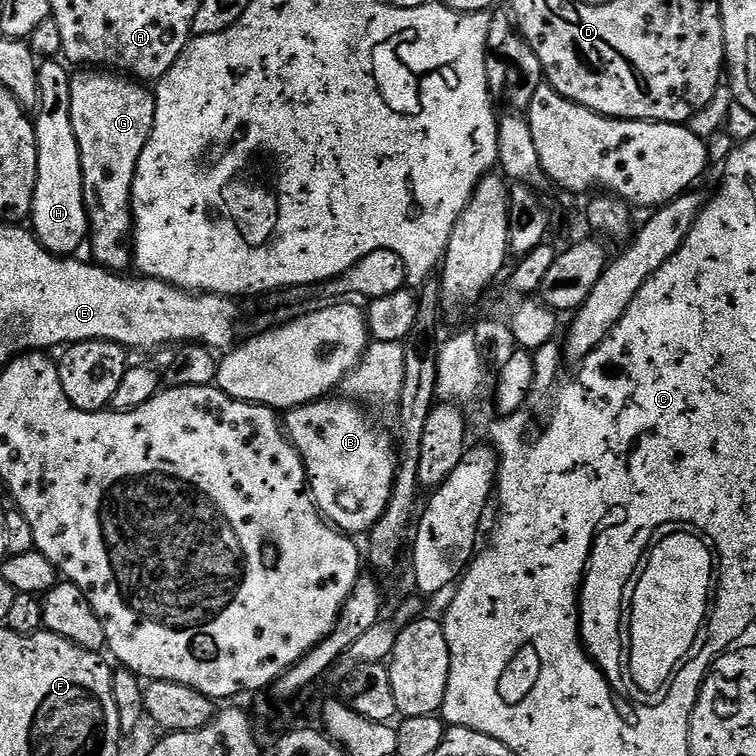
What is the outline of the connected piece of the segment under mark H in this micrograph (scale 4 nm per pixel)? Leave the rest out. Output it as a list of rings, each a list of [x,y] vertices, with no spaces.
[[[48,58],[38,70],[38,96],[40,103],[34,109],[36,149],[38,150],[38,170],[32,199],[30,228],[40,245],[55,256],[71,257],[80,247],[84,248],[89,239],[88,216],[84,205],[84,179],[82,178],[82,158],[78,150],[78,138],[74,138],[74,122],[70,118],[70,86],[73,73],[59,59]]]

